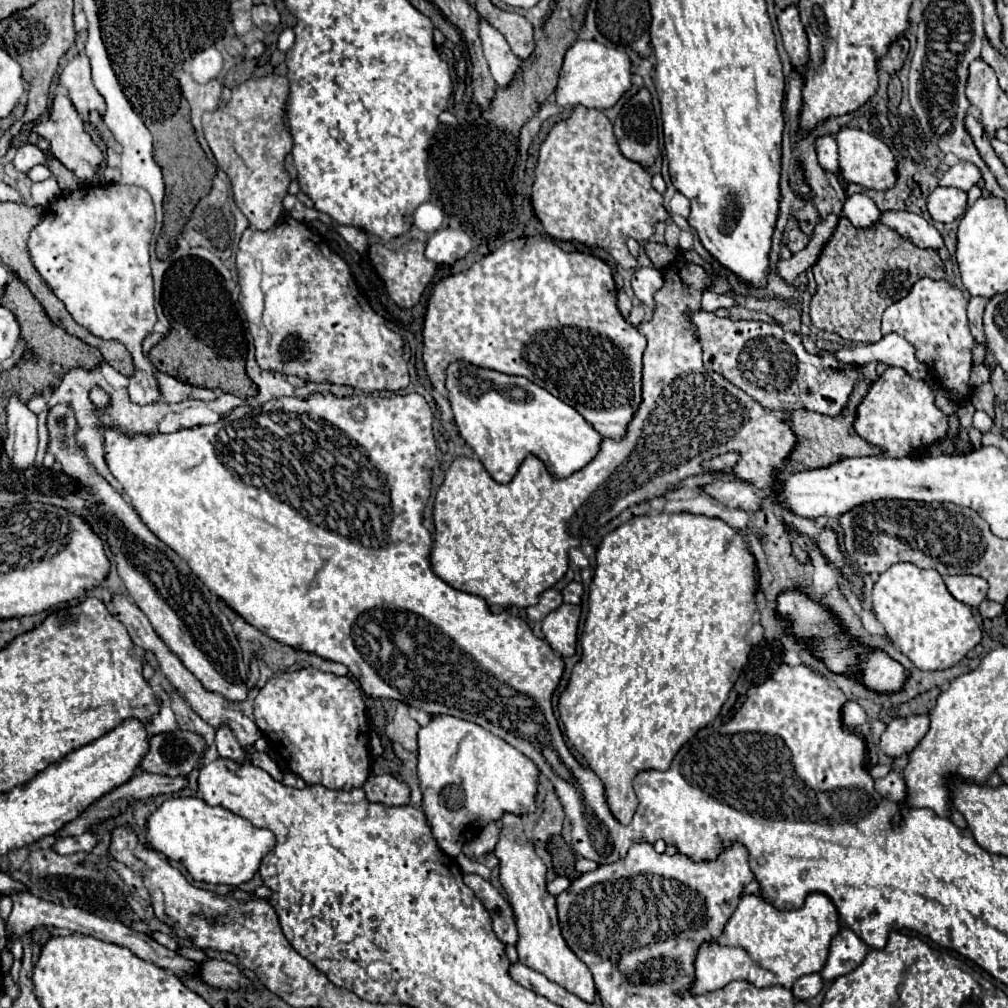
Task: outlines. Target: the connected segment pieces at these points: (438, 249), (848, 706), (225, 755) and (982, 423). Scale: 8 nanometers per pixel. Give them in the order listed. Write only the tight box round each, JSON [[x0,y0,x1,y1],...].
[[426,229,472,265],[842,701,868,729],[216,727,246,763],[972,411,993,433]]

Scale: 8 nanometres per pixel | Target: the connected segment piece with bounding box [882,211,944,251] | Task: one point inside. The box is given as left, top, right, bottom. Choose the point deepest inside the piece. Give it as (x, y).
(916, 229)

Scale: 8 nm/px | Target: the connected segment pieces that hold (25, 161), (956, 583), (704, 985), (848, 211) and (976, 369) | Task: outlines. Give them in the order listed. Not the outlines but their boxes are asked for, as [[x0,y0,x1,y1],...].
[[14,145,46,173],[946,575,988,607],[688,893,838,995],[842,195,880,229],[968,363,990,389]]

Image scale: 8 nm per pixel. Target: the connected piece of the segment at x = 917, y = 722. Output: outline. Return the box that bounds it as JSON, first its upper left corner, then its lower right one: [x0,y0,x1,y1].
[880,715,930,757]

